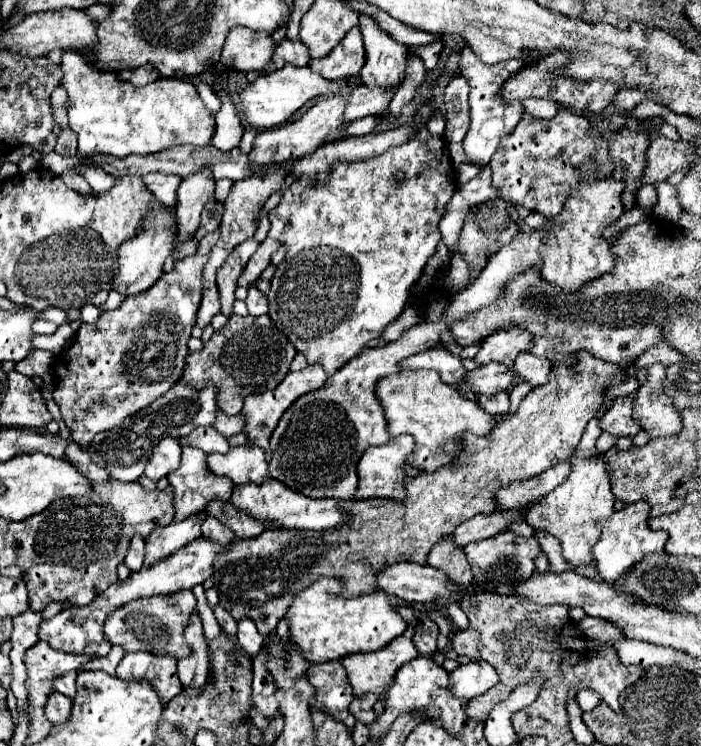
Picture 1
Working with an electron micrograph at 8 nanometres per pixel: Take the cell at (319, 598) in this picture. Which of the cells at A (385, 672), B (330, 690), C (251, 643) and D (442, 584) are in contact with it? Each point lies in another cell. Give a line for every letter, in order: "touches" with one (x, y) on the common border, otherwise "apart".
A: touches (375, 650)
B: touches (324, 661)
C: apart
D: touches (385, 592)

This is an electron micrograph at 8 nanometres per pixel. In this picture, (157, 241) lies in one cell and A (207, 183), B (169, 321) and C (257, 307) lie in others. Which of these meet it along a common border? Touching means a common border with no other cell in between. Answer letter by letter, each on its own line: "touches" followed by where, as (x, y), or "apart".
A: touches (175, 222)
B: touches (147, 289)
C: apart

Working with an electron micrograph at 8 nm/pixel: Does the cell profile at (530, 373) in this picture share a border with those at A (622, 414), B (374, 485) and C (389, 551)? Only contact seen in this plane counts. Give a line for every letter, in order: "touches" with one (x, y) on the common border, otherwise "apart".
A: apart
B: apart
C: touches (547, 379)

